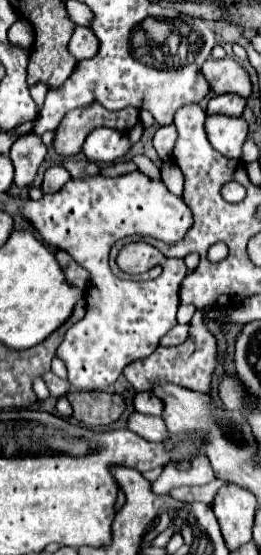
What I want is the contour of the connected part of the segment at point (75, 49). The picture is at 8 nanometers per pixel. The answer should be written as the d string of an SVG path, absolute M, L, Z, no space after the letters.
M77 27L71 37L71 43L69 43L69 53L77 61L81 61L81 59L93 57L97 51L99 51L99 43L97 43L97 37L93 35L93 31L89 31L87 27Z

